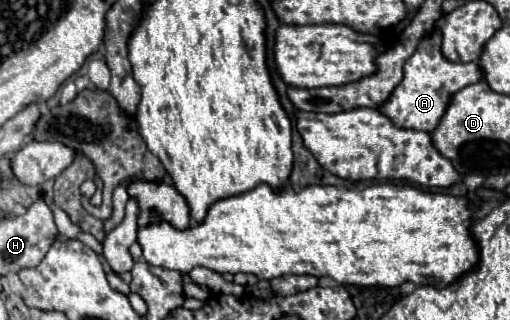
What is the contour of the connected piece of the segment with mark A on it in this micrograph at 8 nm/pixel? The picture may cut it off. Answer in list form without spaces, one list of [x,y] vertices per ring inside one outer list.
[[[435,29],[433,33],[425,35],[417,47],[417,51],[407,59],[403,67],[403,81],[397,85],[393,95],[387,103],[379,107],[381,113],[389,115],[389,119],[397,127],[417,129],[417,131],[435,131],[439,121],[443,119],[451,97],[467,85],[479,83],[483,73],[475,69],[475,63],[453,63],[443,57],[441,53],[441,31]]]

